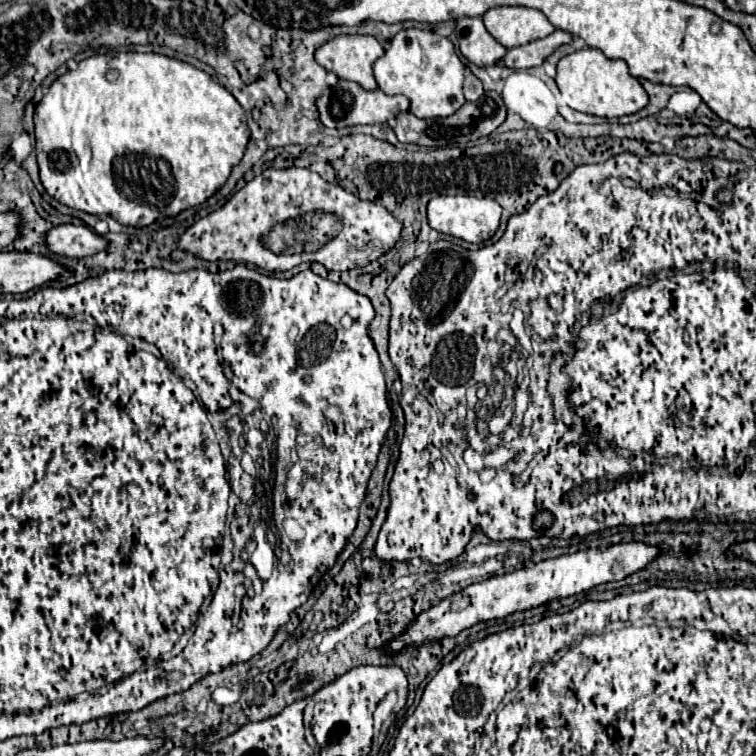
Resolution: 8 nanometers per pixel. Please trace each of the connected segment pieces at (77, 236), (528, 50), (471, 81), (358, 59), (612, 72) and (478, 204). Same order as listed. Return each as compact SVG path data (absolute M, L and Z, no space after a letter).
M58 225L48 233L48 247L52 253L82 259L104 251L108 239L86 225Z
M554 31L552 35L548 35L546 39L538 39L532 41L528 45L522 47L512 47L506 51L506 55L502 57L500 65L502 67L510 67L510 69L530 69L530 67L538 67L542 65L542 61L552 55L560 45L570 43L572 35L566 31Z
M468 73L466 75L466 81L464 81L464 95L466 95L466 99L468 101L476 101L482 93L484 93L484 89L482 89L480 79L474 77L472 73Z
M336 35L314 53L318 65L336 73L340 79L356 81L364 89L376 89L372 63L384 55L382 45L370 35Z
M590 47L574 51L558 61L556 85L562 93L562 101L568 107L606 119L636 113L648 103L648 93L644 91L640 81L628 73L628 65L624 61L612 61L604 57L602 51Z
M440 195L428 203L428 223L436 231L444 235L452 235L470 243L484 243L488 241L500 227L500 217L502 217L502 207L494 199L478 199L478 197L450 197L450 195Z

